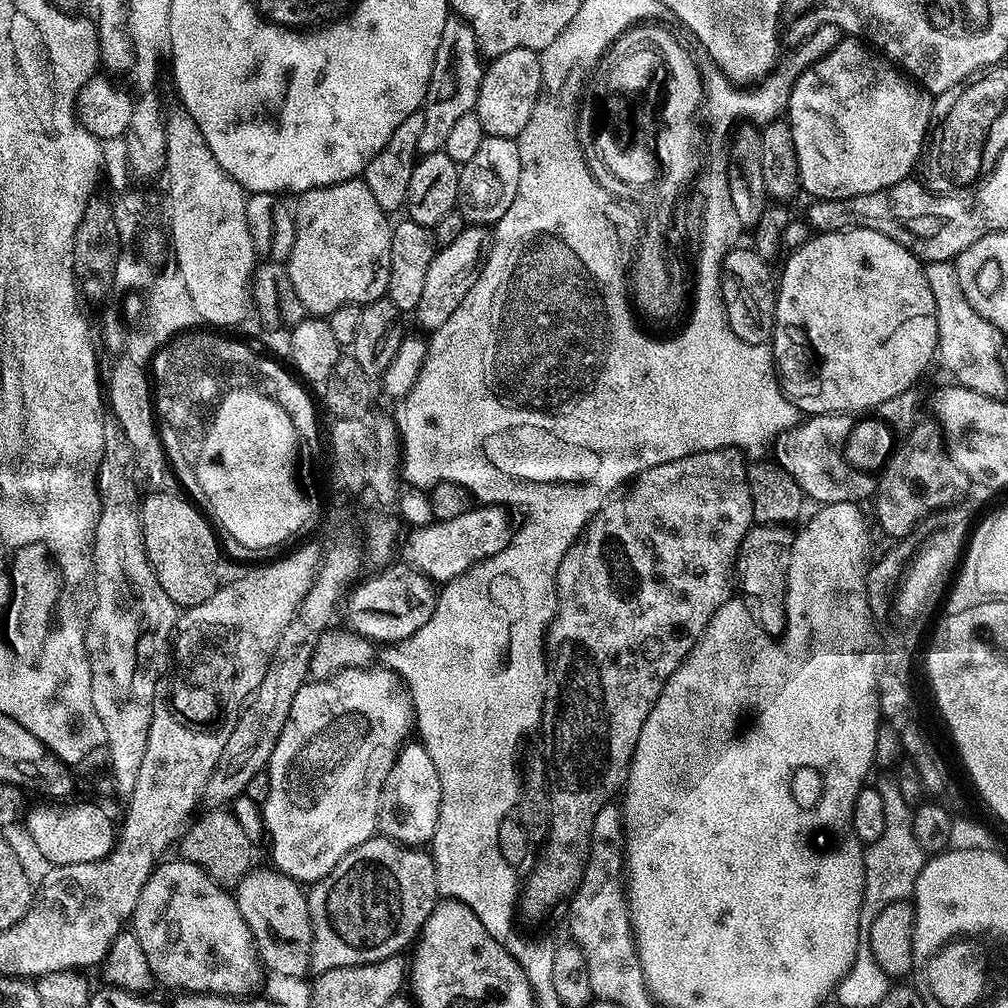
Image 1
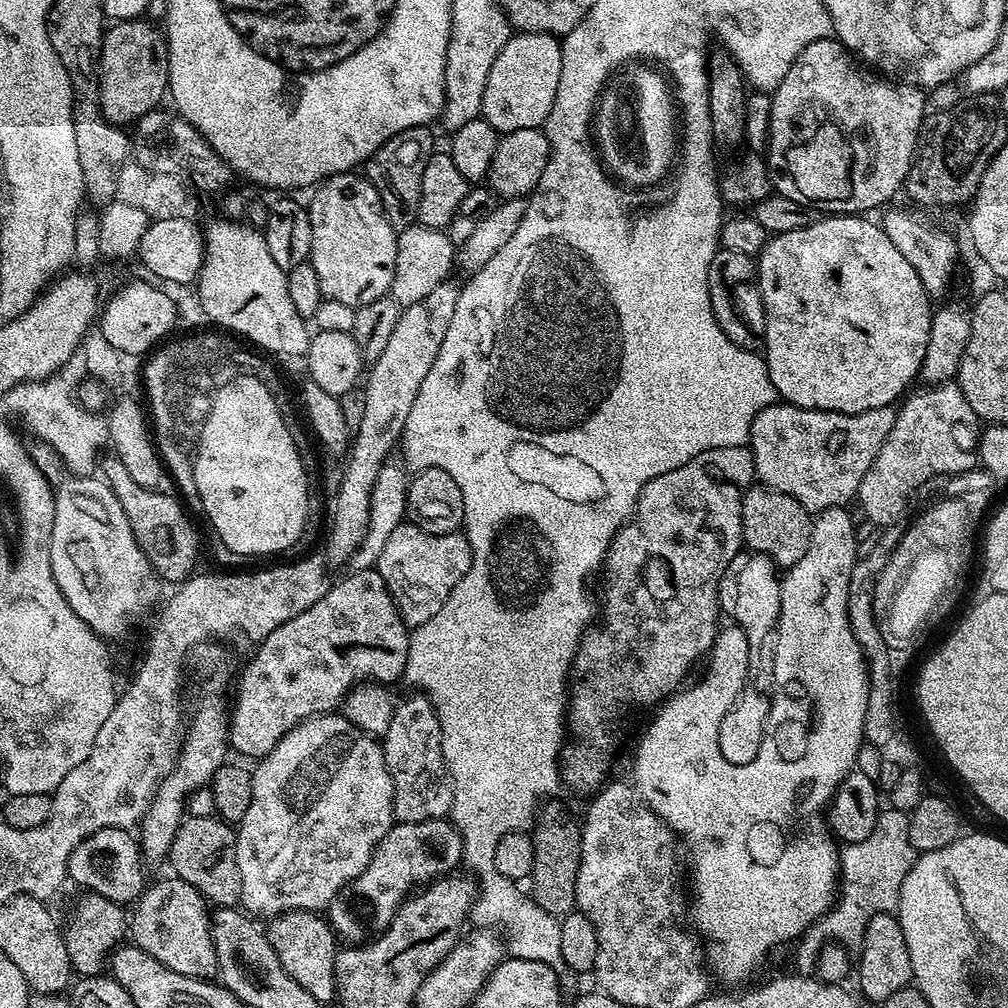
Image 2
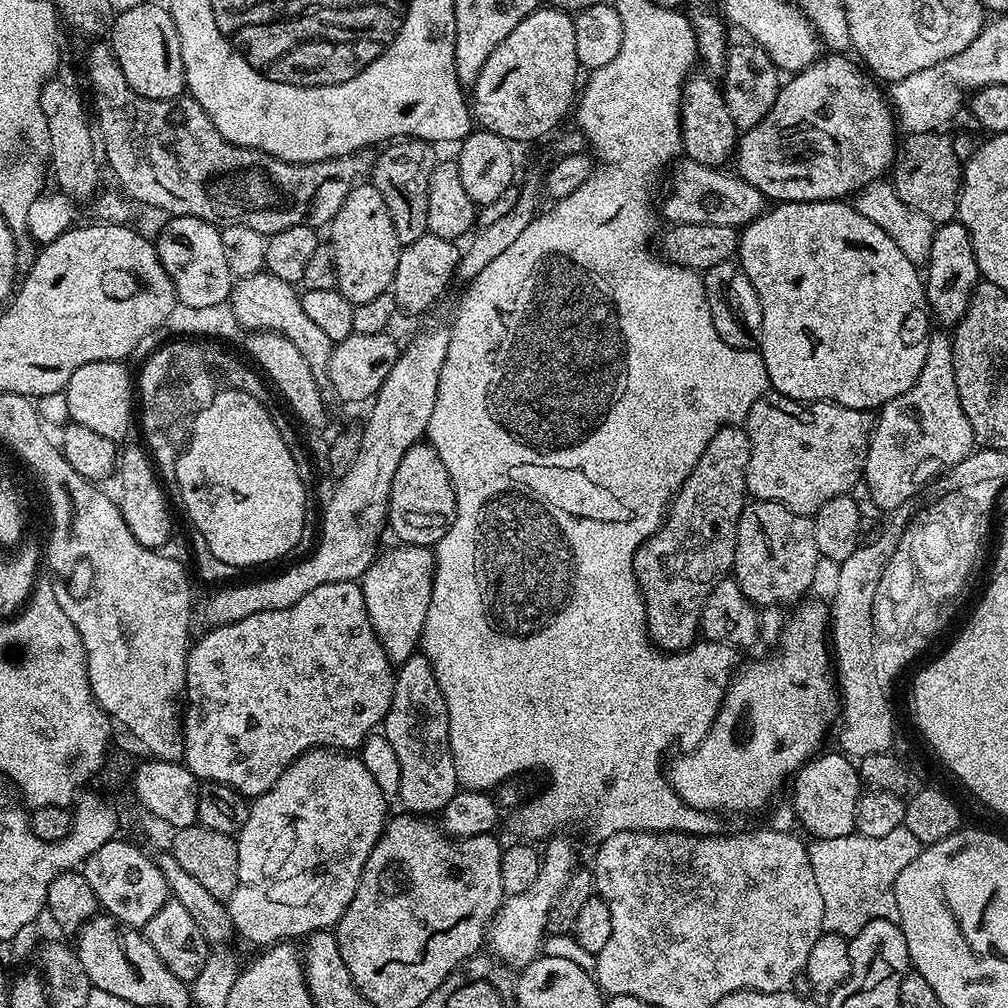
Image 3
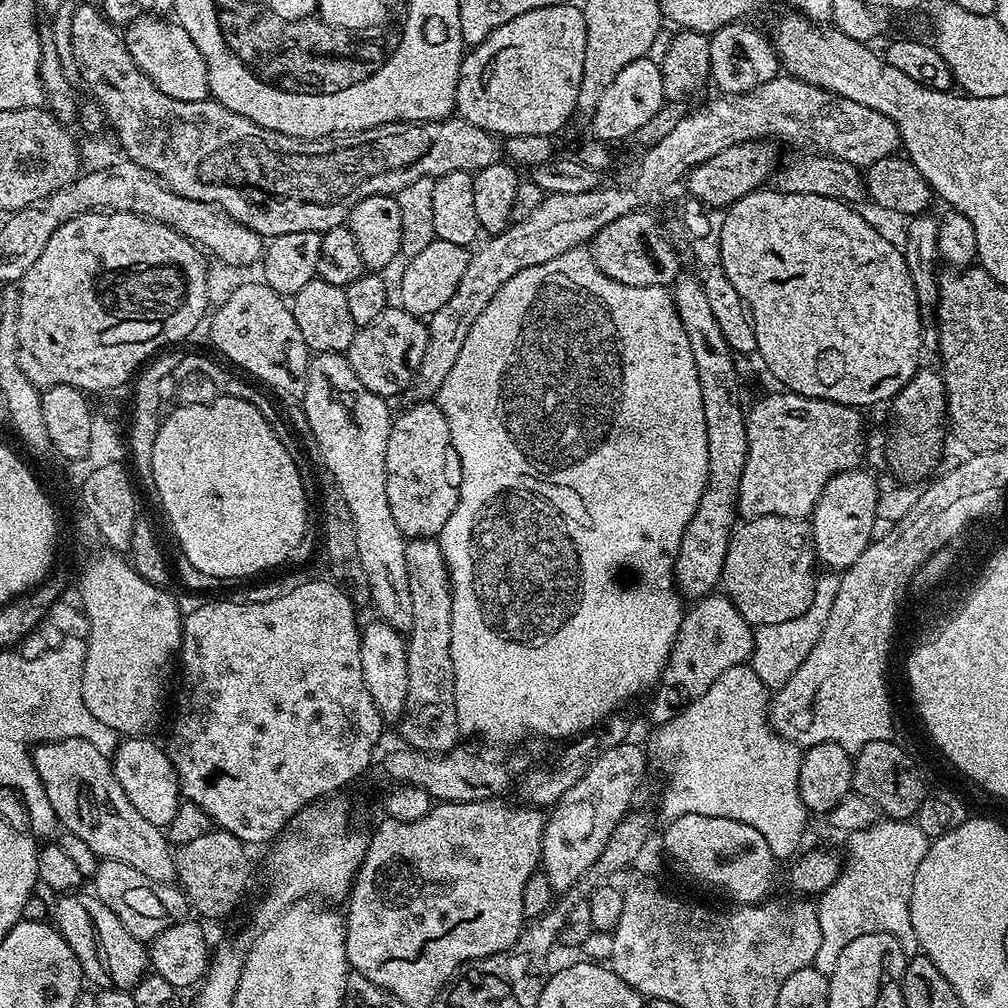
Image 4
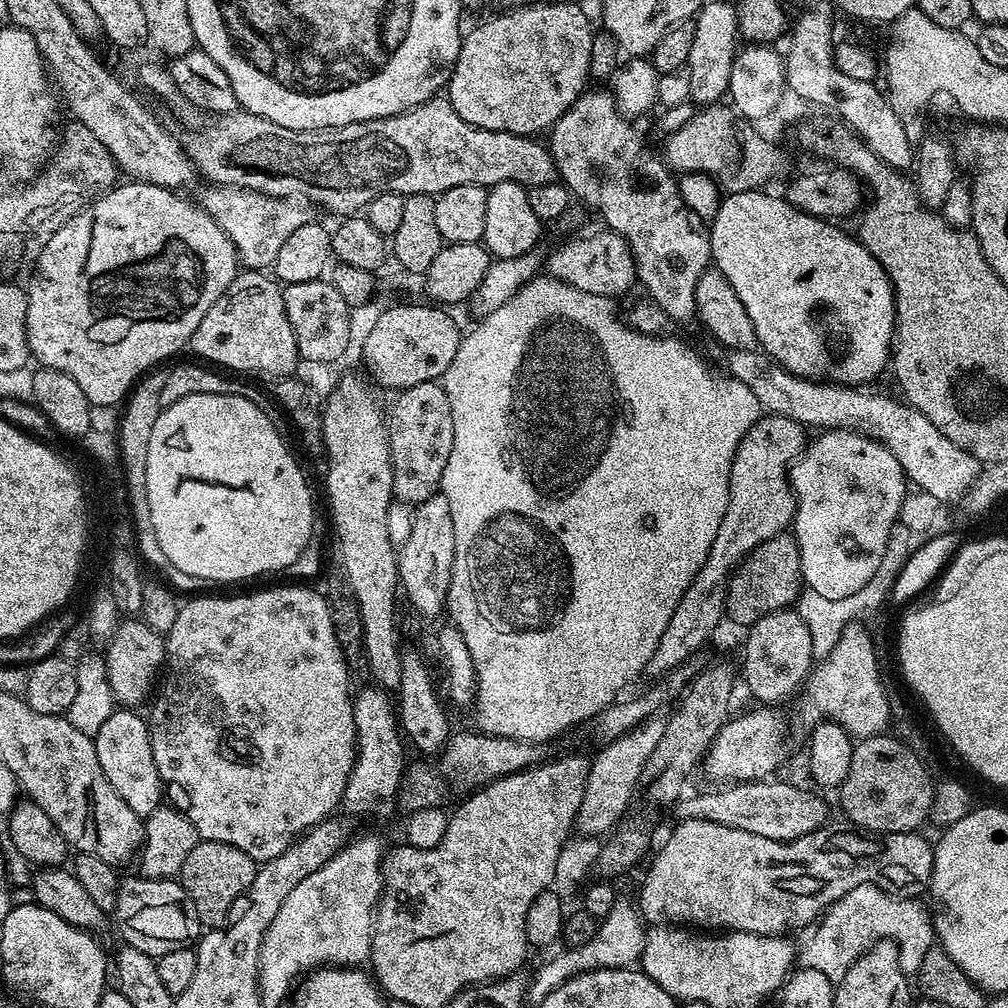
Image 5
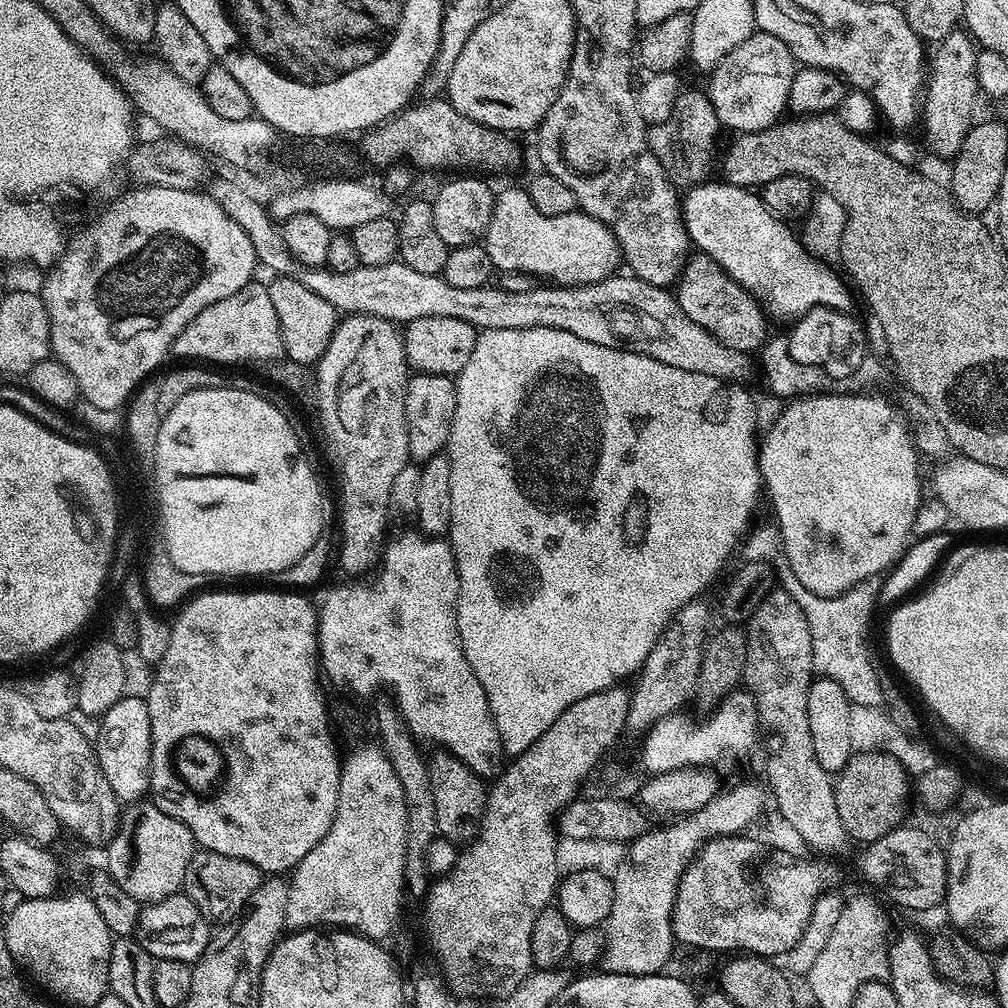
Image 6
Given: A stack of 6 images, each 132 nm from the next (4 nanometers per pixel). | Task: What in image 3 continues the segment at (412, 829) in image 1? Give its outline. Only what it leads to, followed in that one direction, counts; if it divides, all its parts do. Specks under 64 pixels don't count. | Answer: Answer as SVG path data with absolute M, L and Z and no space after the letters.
M422 654L411 656L395 669L394 675L394 698L384 719L382 733L394 746L401 767L398 791L398 799L404 807L401 809L408 814L438 814L458 791L454 758L448 741L446 698L442 698L438 678Z

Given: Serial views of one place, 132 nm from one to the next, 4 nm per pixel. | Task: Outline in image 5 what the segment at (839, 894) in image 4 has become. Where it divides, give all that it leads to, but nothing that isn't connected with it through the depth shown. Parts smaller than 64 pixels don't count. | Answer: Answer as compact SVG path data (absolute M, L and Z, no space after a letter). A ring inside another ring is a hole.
M863 884L858 886L858 890L850 890L850 894L838 898L838 902L830 905L828 911L820 917L812 940L803 945L803 955L804 952L808 955L806 967L839 982L850 970L850 966L862 958L862 954L866 954L880 940L893 938L898 941L901 949L912 947L913 957L923 956L924 949L934 944L934 920L920 903L916 898L893 898L873 884ZM824 940L840 940L840 944L831 948Z

